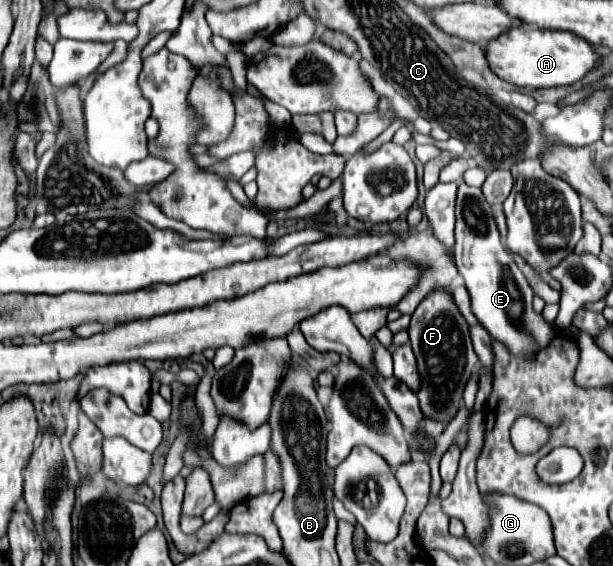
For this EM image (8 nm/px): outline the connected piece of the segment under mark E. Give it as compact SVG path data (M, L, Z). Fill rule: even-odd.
M460 183L456 199L456 267L466 281L466 289L472 299L472 313L480 325L498 341L502 341L512 353L532 357L538 349L548 345L554 337L554 323L544 321L534 313L532 297L526 277L512 261L510 253L500 241L500 233L492 215L490 203L484 199L478 187Z

